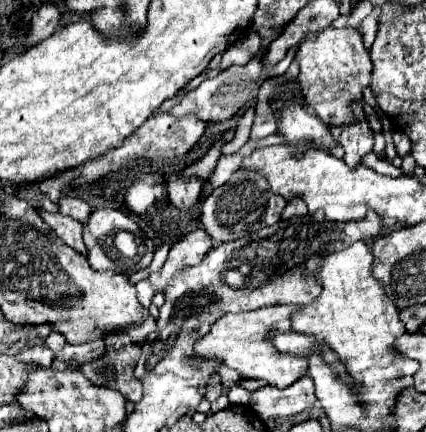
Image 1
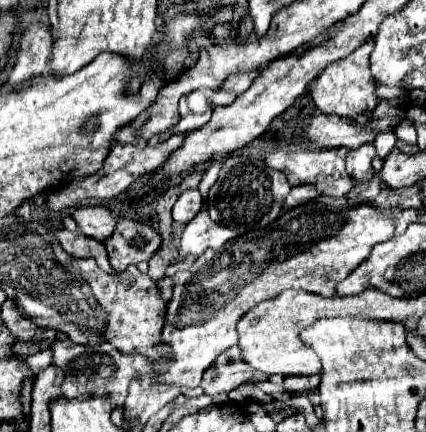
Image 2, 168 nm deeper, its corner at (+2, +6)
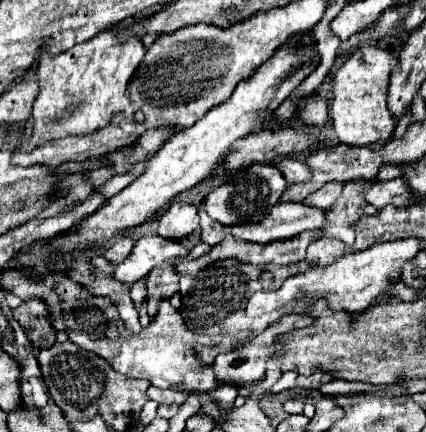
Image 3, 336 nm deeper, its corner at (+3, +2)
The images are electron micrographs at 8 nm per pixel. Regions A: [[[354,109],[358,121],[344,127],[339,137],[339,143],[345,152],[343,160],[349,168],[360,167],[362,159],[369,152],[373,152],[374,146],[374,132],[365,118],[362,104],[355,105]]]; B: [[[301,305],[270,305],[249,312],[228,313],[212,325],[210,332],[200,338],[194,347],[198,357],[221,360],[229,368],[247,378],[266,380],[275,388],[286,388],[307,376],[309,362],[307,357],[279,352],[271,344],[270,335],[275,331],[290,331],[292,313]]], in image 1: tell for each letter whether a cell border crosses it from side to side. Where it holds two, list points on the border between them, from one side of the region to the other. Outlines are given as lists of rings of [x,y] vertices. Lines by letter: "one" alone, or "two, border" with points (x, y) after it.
A: one
B: one

